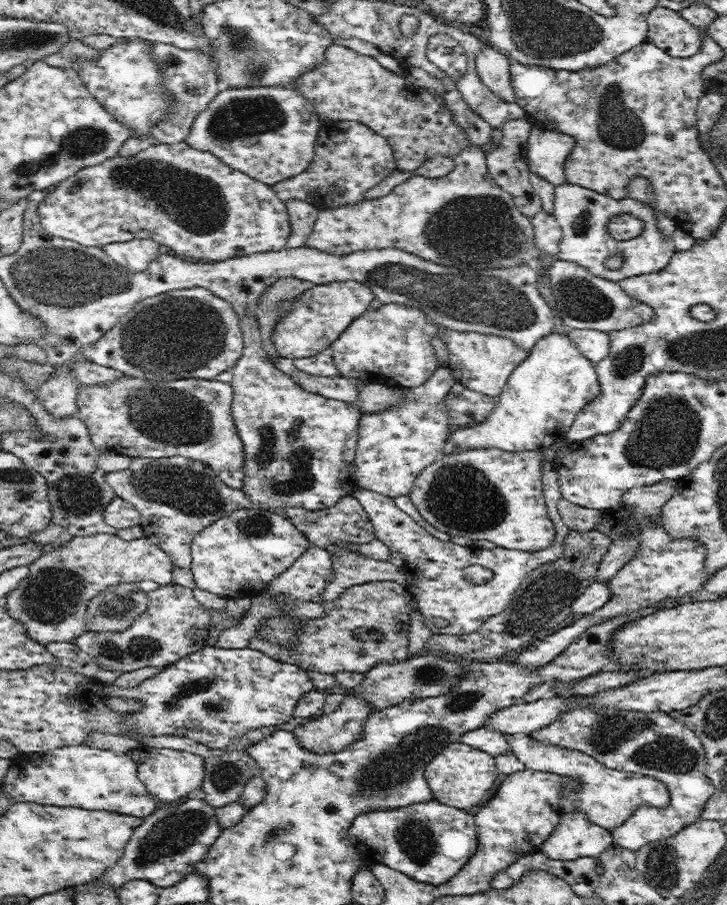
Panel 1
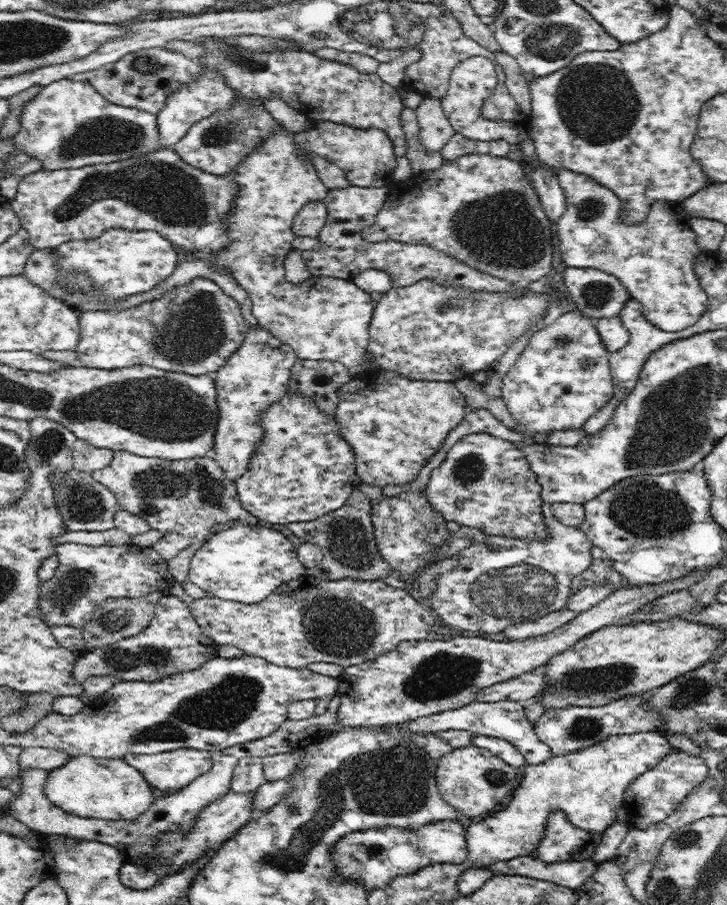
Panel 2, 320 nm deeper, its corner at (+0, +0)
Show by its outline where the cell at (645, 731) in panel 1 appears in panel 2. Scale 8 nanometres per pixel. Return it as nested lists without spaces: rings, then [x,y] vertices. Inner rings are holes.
[[[670,748],[668,756],[664,756],[650,771],[647,771],[626,790],[623,808],[626,810],[628,824],[631,828],[642,829],[662,822],[671,816],[684,802],[685,797],[708,777],[709,769],[702,756],[691,756],[688,753]]]

